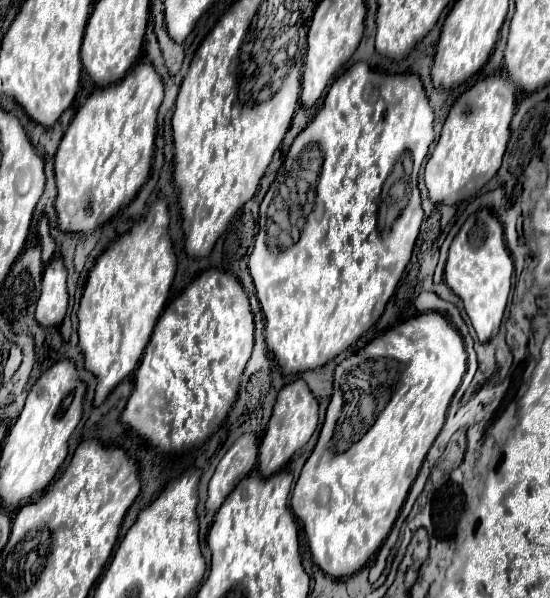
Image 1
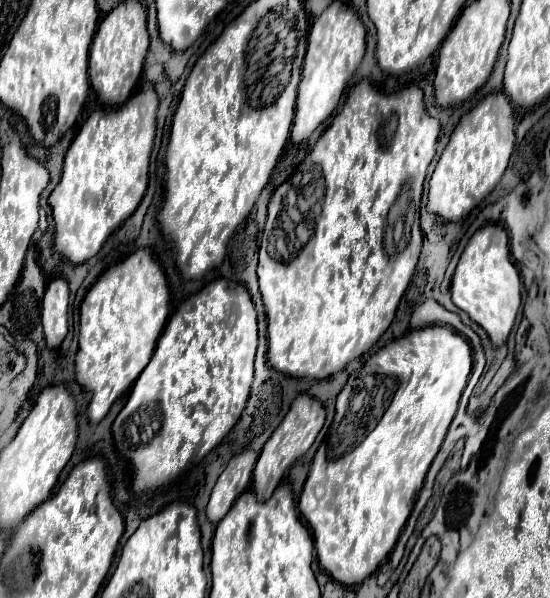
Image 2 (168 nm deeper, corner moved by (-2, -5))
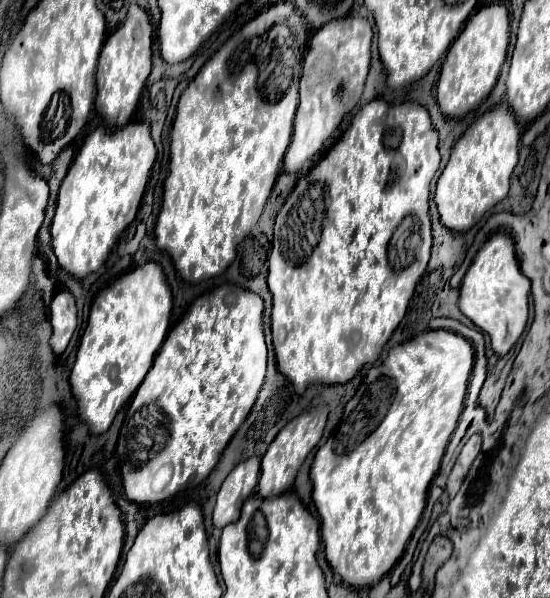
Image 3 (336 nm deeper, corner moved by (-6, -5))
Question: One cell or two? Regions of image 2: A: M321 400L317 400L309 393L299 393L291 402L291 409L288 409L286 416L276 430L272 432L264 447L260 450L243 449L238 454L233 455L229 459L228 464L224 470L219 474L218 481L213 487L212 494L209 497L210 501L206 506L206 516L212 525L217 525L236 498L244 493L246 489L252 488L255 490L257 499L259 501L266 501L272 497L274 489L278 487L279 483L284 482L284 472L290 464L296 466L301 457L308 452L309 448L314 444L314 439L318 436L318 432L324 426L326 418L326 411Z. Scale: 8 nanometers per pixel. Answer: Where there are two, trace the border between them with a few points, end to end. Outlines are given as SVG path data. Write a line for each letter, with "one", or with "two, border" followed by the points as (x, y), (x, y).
A: two, border (259, 450), (252, 470), (251, 487)

